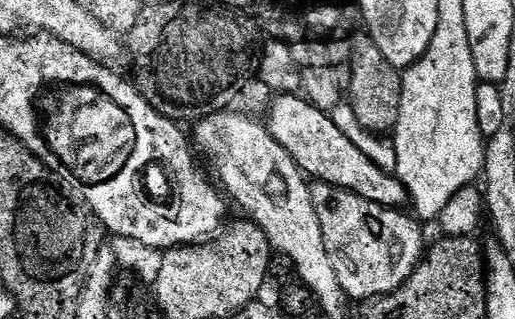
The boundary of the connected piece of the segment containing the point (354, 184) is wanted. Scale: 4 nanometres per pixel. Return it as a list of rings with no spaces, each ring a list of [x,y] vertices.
[[[281,92],[274,98],[277,99],[269,106],[269,135],[295,160],[302,174],[350,190],[380,206],[401,208],[409,202],[407,188],[396,173],[379,169],[336,127],[335,120],[326,111],[315,108],[304,96],[293,92]]]

